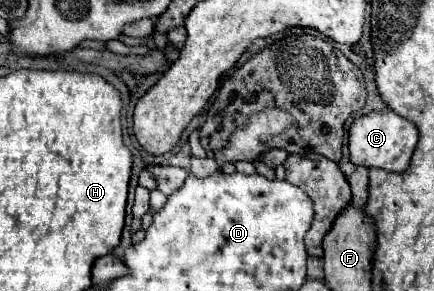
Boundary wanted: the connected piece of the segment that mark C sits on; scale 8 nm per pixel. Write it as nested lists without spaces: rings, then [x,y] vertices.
[[[384,109],[380,113],[368,113],[358,117],[350,127],[348,137],[348,149],[350,149],[350,161],[354,165],[364,165],[366,169],[378,167],[392,173],[402,173],[410,165],[410,157],[414,153],[414,147],[418,143],[418,129],[412,127],[408,119],[396,115],[390,109]]]

